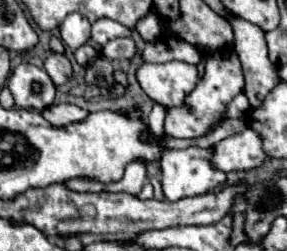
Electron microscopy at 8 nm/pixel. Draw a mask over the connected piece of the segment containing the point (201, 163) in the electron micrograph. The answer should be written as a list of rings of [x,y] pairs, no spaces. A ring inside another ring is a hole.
[[[189,147],[181,151],[167,149],[161,157],[163,191],[167,201],[195,197],[213,191],[227,181],[227,175],[211,167],[211,151]]]

